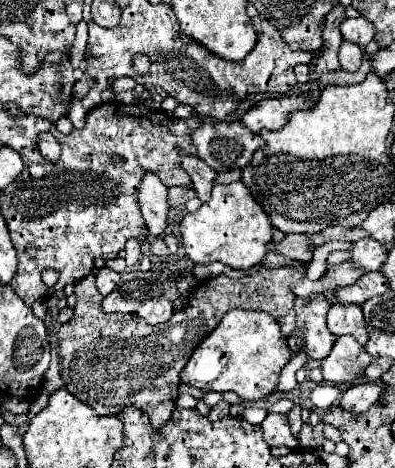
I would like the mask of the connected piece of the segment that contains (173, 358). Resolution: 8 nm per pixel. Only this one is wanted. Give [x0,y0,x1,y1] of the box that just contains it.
[58,267,304,427]

